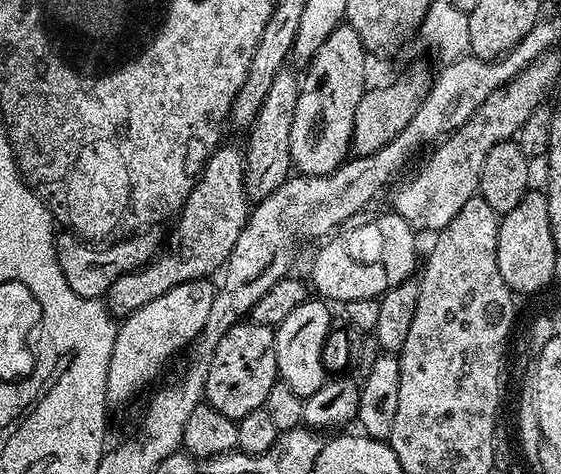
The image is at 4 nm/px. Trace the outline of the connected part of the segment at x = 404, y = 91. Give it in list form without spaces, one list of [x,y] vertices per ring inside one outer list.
[[[418,67],[415,71],[410,71],[407,75],[399,77],[395,83],[386,83],[383,87],[371,86],[360,97],[360,105],[356,105],[356,121],[354,122],[354,142],[352,151],[355,156],[371,155],[390,141],[412,117],[416,117],[416,111],[424,101],[432,84],[432,71],[426,67]]]

